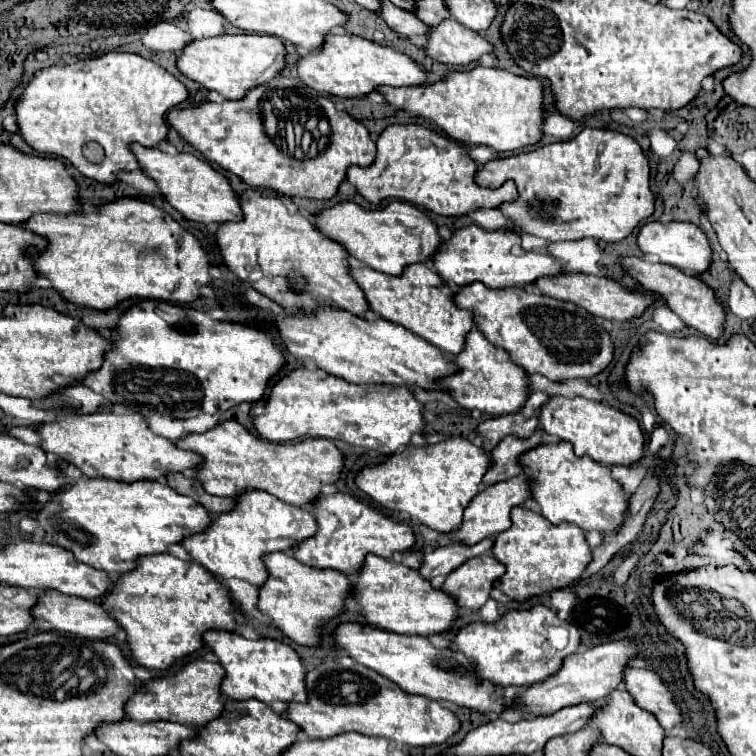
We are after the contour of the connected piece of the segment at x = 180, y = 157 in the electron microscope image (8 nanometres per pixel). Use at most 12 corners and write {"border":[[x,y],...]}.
{"border":[[130,144],[166,202],[196,222],[238,222],[228,178],[184,152]]}

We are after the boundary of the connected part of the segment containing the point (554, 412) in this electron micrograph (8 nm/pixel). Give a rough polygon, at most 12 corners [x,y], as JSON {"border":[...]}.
{"border":[[552,396],[540,428],[606,466],[642,458],[636,418]]}

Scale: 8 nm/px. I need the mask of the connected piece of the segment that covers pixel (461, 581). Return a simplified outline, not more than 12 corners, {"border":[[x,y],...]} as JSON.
{"border":[[490,554],[466,560],[440,590],[476,612],[504,564]]}

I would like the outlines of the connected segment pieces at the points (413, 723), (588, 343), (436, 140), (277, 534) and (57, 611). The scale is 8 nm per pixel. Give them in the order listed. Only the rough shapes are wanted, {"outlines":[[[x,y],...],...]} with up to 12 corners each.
{"outlines":[[[350,660],[306,672],[286,718],[340,732],[440,744],[460,722]],[[468,284],[456,308],[528,374],[592,378],[608,332],[570,302]],[[392,124],[346,178],[372,204],[440,216],[516,198],[474,182],[466,148]],[[268,492],[180,544],[224,580],[260,586],[260,558],[310,538],[306,508]],[[44,590],[32,618],[56,632],[110,638],[120,626],[100,604]]]}

